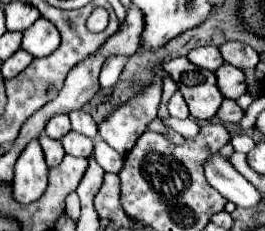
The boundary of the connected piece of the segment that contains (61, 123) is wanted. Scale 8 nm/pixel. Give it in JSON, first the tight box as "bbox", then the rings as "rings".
{"bbox":[45,116,71,140],"rings":[[[55,116],[55,118],[51,118],[51,120],[47,122],[47,128],[45,128],[47,136],[49,136],[49,138],[57,138],[57,140],[61,140],[69,130],[71,130],[69,116]]]}

